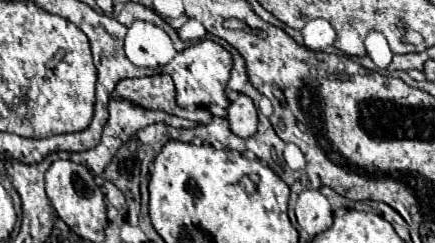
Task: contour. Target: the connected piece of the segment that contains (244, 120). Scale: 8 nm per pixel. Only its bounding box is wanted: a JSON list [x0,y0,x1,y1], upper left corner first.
[227,94,257,138]

